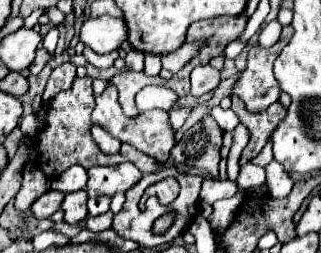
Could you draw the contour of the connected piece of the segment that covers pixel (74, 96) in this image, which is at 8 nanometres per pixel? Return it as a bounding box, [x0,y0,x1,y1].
[34,77,162,177]

